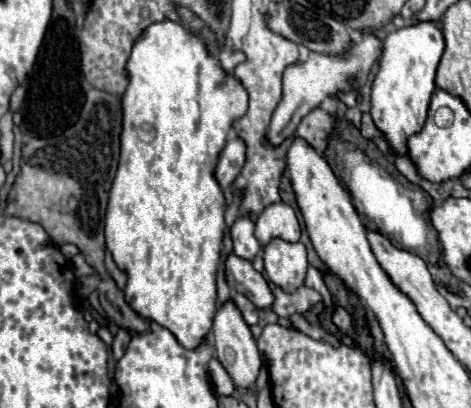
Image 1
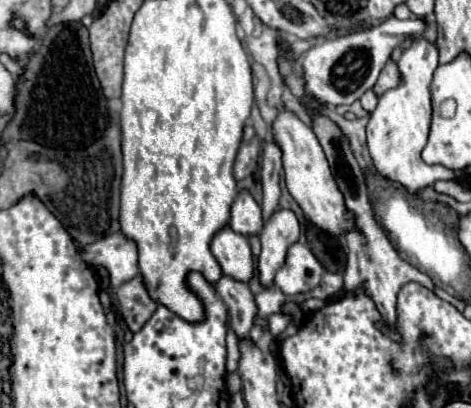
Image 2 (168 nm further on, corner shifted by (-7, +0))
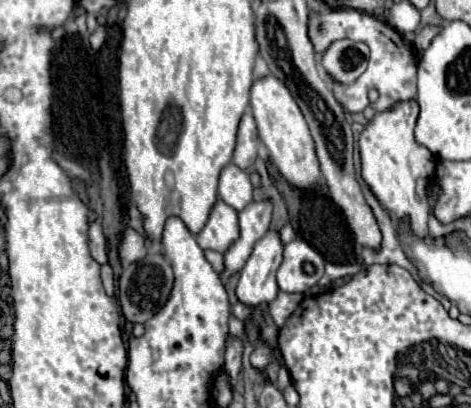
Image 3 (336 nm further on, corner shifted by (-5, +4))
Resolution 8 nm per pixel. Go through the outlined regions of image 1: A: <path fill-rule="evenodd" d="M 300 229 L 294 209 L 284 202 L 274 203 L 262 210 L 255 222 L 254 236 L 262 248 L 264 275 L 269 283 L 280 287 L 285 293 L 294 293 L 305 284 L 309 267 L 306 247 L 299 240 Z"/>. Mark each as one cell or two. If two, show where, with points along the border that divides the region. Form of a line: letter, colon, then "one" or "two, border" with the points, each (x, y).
A: two, border (298, 240), (289, 241), (277, 237), (273, 238), (262, 249)

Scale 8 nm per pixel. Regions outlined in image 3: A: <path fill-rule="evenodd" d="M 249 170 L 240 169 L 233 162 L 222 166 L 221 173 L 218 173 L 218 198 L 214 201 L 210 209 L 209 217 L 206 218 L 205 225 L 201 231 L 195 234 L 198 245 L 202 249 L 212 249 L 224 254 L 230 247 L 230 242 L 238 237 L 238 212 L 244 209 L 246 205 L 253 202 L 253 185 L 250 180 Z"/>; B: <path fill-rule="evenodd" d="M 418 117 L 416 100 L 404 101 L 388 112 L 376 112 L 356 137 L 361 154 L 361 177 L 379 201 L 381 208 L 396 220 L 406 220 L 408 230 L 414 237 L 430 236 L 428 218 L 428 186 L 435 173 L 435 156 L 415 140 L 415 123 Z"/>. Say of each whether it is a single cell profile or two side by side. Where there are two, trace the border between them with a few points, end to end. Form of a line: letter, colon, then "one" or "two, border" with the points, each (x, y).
A: two, border (218, 198), (224, 200), (237, 212)
B: one

